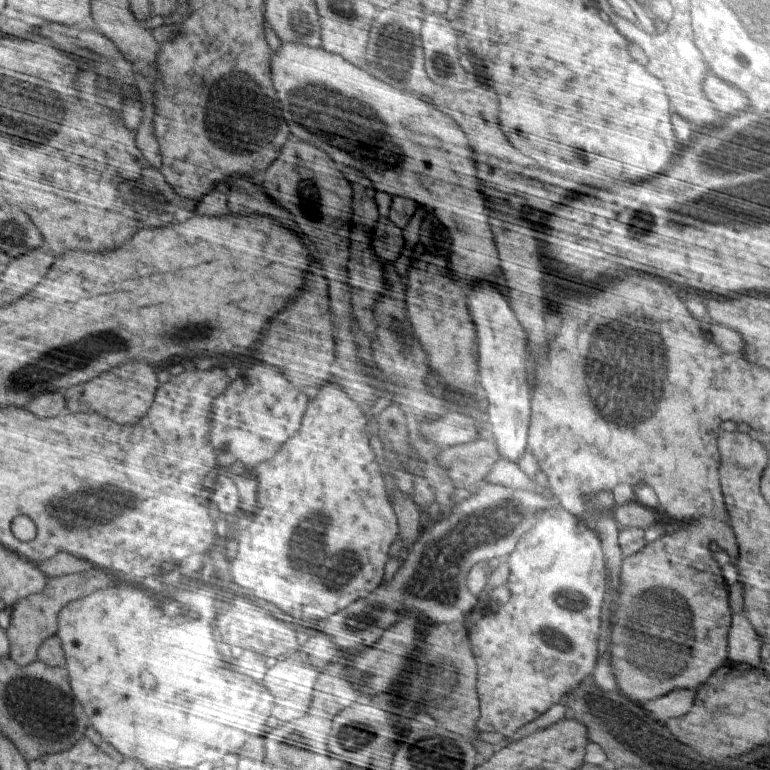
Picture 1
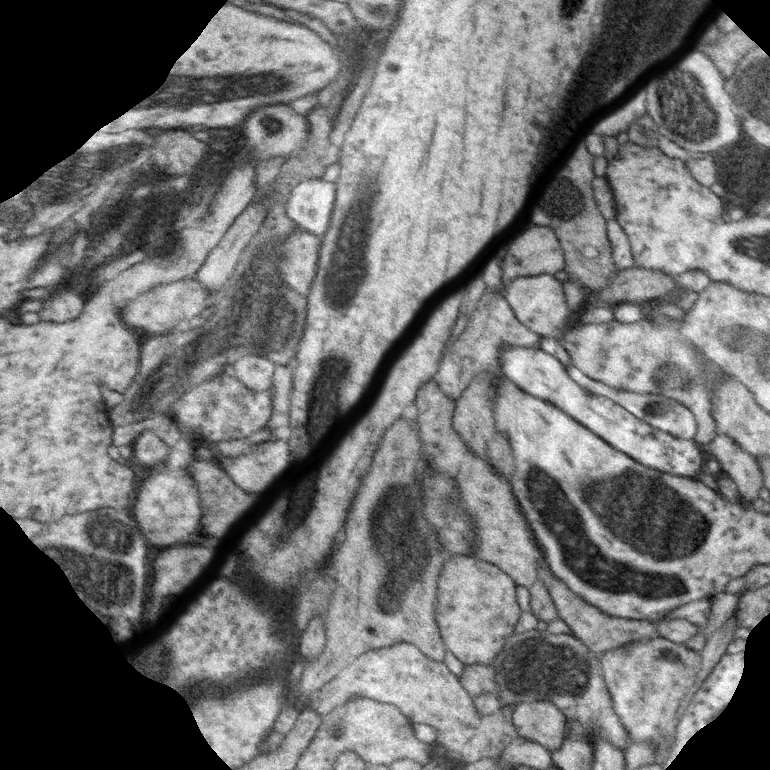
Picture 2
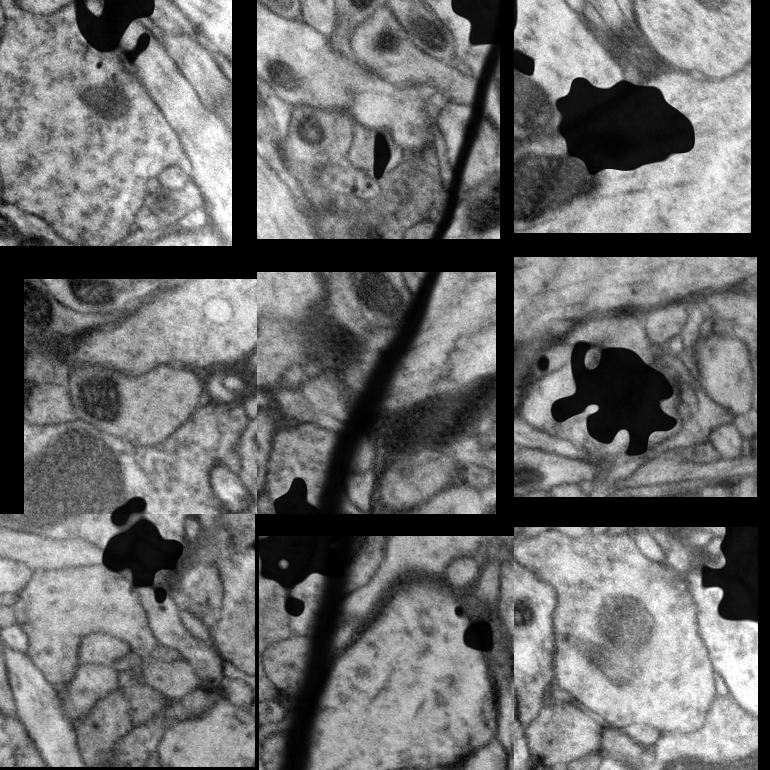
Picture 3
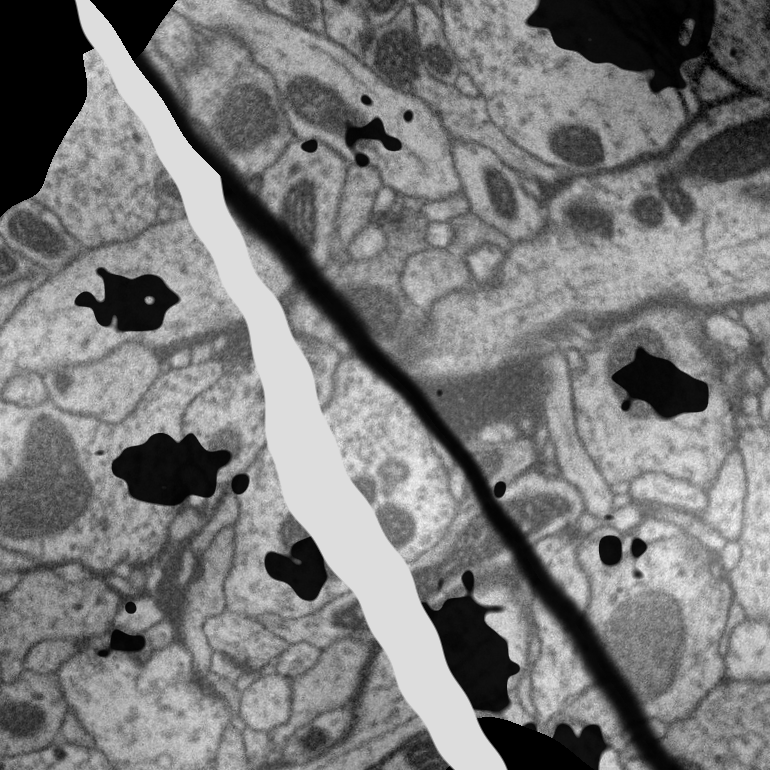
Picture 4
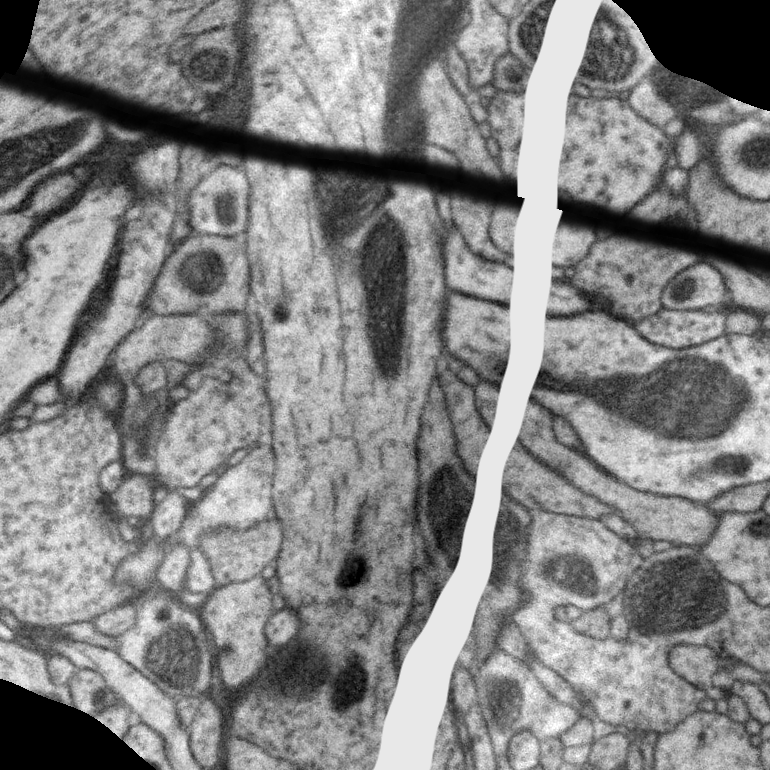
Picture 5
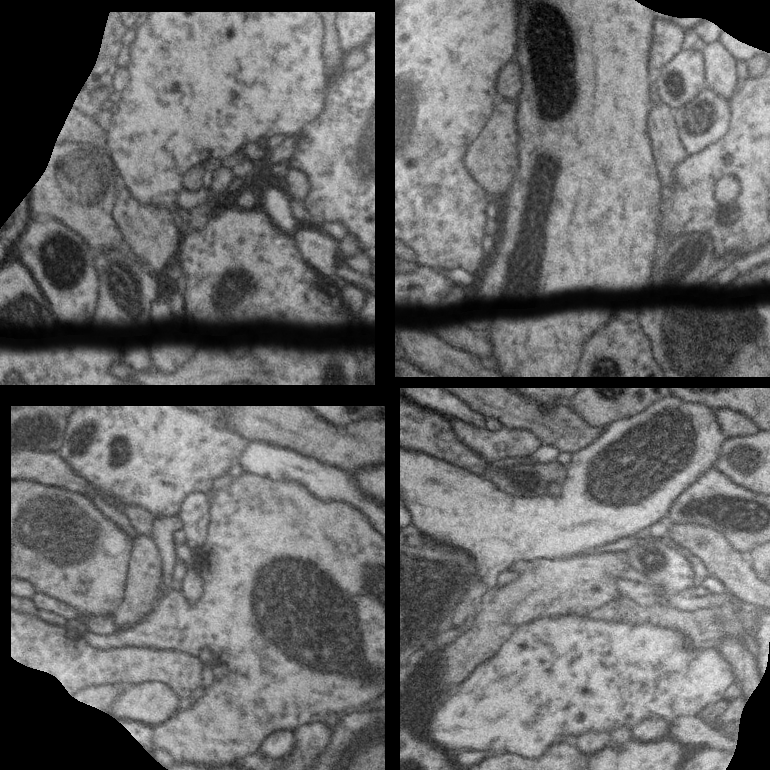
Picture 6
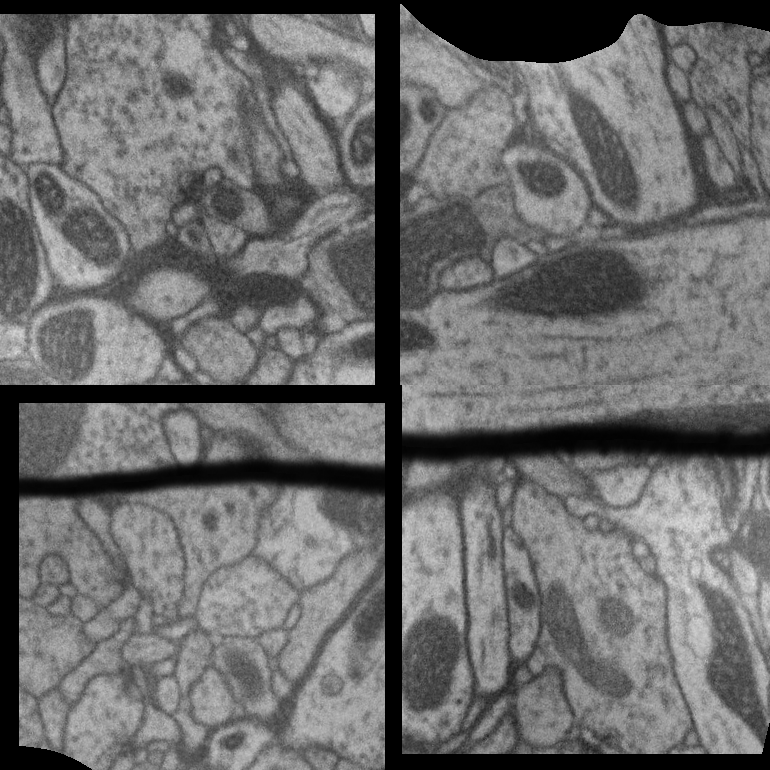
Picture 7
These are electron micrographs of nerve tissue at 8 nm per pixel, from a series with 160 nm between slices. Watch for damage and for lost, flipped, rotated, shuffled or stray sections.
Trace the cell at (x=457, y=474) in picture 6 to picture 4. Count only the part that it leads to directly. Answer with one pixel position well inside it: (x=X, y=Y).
(x=325, y=92)

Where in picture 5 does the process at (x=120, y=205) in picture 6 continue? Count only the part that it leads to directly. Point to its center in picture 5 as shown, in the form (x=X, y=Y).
(x=696, y=664)

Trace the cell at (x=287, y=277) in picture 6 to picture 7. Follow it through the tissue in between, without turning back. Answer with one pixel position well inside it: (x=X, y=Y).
(x=320, y=513)

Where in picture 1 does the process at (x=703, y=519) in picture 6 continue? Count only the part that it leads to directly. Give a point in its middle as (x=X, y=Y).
(x=345, y=19)

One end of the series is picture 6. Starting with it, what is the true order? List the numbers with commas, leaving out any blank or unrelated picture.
6, 1, 4, 3, 7, 2, 5

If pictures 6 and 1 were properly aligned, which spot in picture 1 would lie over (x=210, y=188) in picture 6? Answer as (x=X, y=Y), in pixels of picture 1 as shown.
(x=242, y=637)

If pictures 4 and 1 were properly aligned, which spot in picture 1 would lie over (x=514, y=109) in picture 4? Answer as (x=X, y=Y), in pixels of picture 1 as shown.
(x=514, y=105)

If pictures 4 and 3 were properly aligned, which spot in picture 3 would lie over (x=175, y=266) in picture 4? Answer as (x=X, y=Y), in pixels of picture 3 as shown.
(x=203, y=308)

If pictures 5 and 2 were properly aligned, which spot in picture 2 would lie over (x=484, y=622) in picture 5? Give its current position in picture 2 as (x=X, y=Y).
(x=358, y=626)

